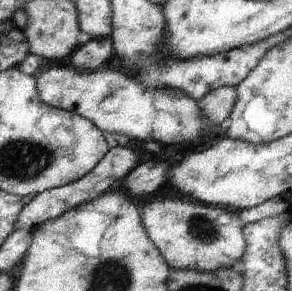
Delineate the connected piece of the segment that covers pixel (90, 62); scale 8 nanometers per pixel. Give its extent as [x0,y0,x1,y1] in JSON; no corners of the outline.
[71,38,113,72]

